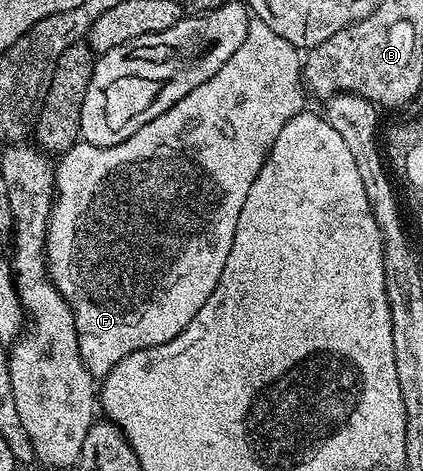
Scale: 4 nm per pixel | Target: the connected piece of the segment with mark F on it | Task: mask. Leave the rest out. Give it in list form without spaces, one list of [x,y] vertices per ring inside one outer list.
[[[258,19],[248,20],[245,43],[233,51],[233,59],[213,75],[201,87],[197,87],[185,99],[181,99],[169,111],[157,115],[145,127],[141,127],[129,139],[117,143],[115,147],[101,147],[97,150],[99,157],[111,157],[118,153],[131,153],[128,157],[119,157],[108,165],[103,165],[95,174],[79,173],[78,152],[68,151],[62,154],[55,171],[55,188],[57,198],[51,210],[51,219],[47,222],[45,238],[45,261],[49,266],[49,280],[58,289],[60,296],[71,307],[75,317],[75,330],[79,340],[79,358],[86,363],[92,377],[106,377],[112,367],[123,357],[137,352],[139,349],[151,349],[154,345],[163,345],[166,341],[178,335],[203,305],[213,295],[217,283],[221,279],[221,271],[225,267],[225,259],[229,259],[229,251],[233,247],[233,235],[237,231],[237,219],[241,215],[241,207],[245,207],[245,195],[249,195],[249,187],[253,187],[253,179],[263,166],[263,160],[270,153],[277,135],[281,135],[281,127],[298,113],[304,112],[303,93],[305,85],[301,80],[301,53],[293,43],[281,39],[265,23]]]

